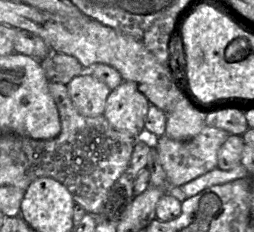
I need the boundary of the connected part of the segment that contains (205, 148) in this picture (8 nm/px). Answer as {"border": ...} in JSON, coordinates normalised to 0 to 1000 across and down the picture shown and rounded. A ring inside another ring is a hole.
{"border":[[[811,539],[795,565],[732,608],[685,603],[650,578],[598,599],[598,634],[614,638],[630,703],[654,746],[657,802],[720,802],[768,767],[854,724],[858,655],[898,599],[894,565]]]}

